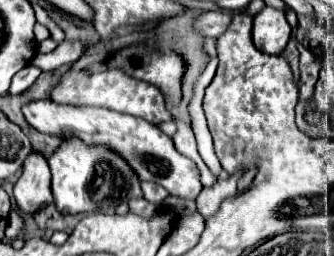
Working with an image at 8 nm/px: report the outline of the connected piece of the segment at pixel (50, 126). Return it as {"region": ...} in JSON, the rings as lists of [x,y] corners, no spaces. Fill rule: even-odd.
{"region":[[[50,98],[32,100],[22,106],[22,112],[24,112],[26,122],[30,122],[32,128],[48,136],[58,136],[60,140],[80,138],[88,146],[108,146],[120,158],[126,160],[126,164],[134,170],[134,174],[140,180],[156,182],[164,186],[168,194],[172,196],[194,200],[202,190],[196,164],[174,148],[174,142],[170,136],[166,136],[158,126],[142,118],[134,118],[122,112],[114,112],[108,108],[96,108],[96,106],[62,106]]]}

